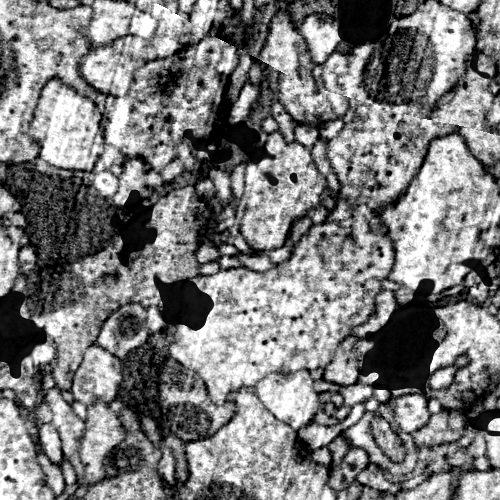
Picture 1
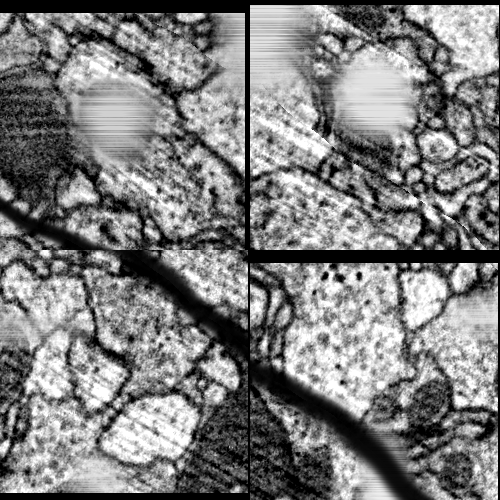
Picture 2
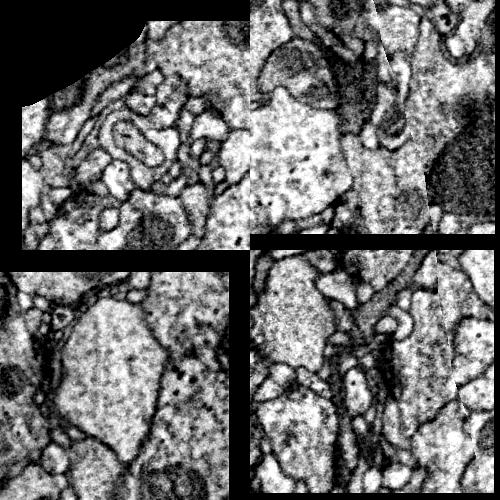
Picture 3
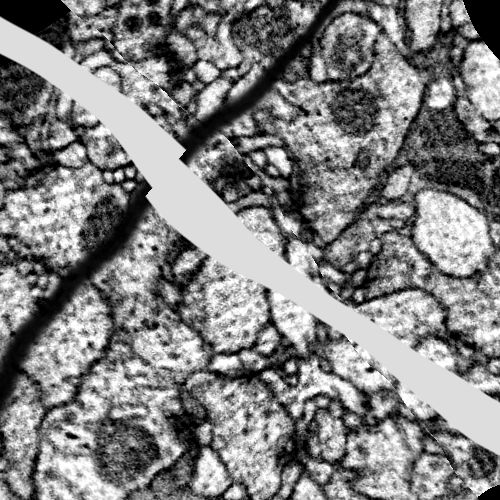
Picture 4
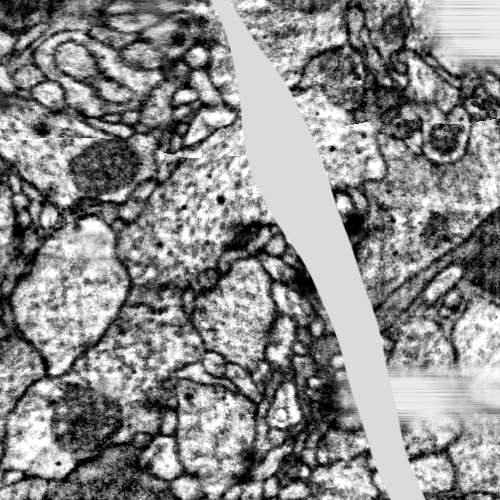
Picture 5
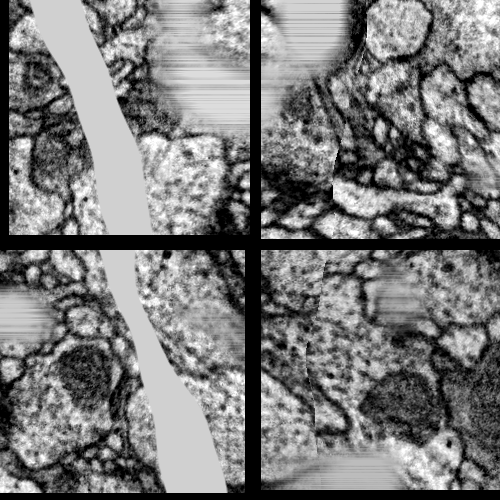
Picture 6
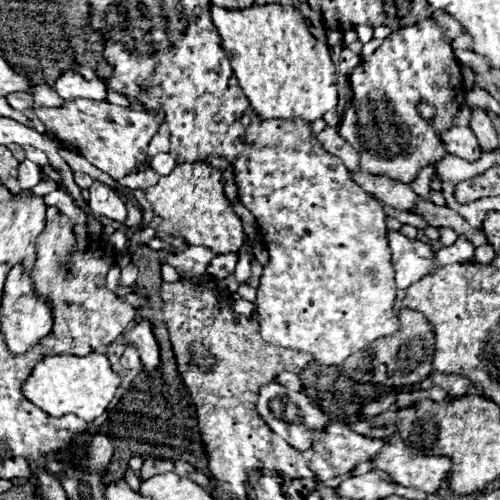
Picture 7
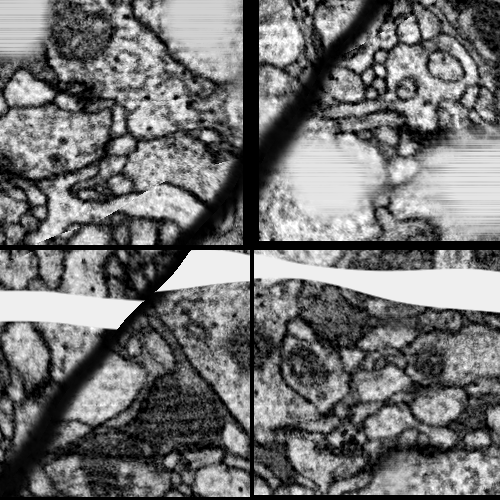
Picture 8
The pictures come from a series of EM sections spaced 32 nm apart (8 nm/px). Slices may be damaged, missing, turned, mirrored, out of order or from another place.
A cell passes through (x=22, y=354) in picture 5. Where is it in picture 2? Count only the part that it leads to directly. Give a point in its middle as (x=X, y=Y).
(x=182, y=62)

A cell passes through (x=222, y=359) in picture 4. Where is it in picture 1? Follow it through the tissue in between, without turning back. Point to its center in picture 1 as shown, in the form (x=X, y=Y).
(x=305, y=135)

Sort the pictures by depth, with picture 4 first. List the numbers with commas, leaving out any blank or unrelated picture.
4, 8, 6, 5, 7, 3, 2, 1

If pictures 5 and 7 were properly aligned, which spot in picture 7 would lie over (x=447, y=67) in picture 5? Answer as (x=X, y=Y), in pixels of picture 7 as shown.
(x=354, y=480)

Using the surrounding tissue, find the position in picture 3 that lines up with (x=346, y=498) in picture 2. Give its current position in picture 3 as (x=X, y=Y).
(x=470, y=68)

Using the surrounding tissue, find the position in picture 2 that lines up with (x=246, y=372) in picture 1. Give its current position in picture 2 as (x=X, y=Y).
(x=388, y=342)

